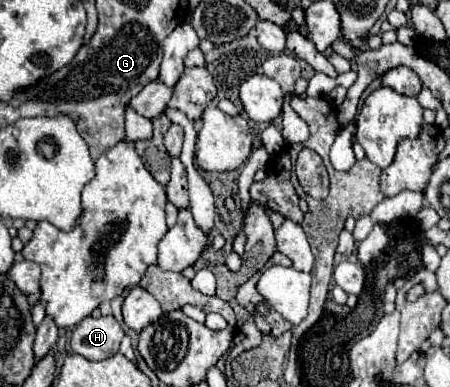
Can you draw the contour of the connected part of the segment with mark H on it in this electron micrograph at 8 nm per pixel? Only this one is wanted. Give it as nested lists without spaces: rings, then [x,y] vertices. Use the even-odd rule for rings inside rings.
[[[112,315],[86,317],[74,329],[70,347],[74,353],[86,357],[88,361],[102,361],[118,351],[122,337],[124,331]]]

